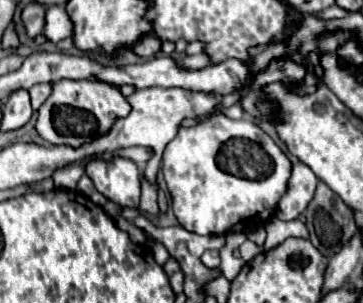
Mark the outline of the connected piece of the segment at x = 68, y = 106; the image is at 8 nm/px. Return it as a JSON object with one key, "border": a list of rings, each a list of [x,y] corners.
{"border":[[[61,80],[53,84],[53,94],[39,108],[37,132],[49,144],[65,144],[79,148],[89,144],[93,138],[109,134],[115,120],[129,116],[131,104],[121,94],[119,88],[103,82],[81,82],[81,80]]]}

